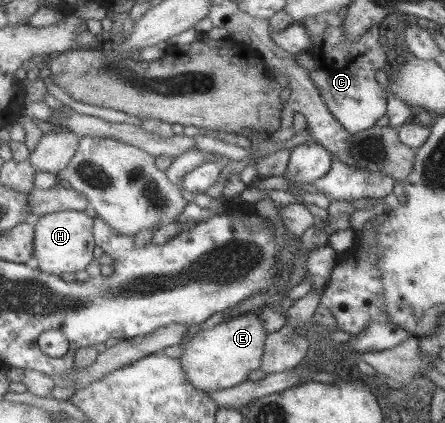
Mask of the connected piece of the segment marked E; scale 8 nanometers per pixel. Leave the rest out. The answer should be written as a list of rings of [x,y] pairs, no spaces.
[[[254,309],[230,316],[210,329],[199,329],[193,334],[181,347],[182,354],[178,358],[187,383],[203,392],[229,389],[246,381],[250,372],[258,370],[268,334],[259,317],[260,312]]]

